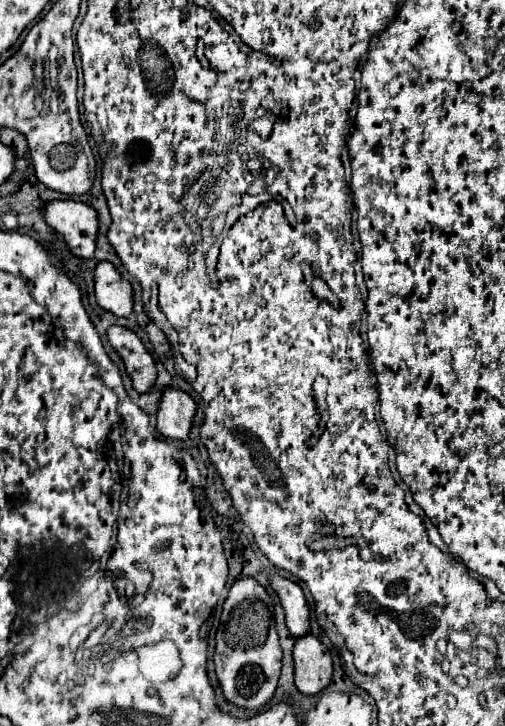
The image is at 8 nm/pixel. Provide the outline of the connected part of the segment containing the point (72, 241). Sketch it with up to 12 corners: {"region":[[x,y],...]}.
{"region":[[53,200],[45,220],[79,258],[93,258],[99,214],[75,200]]}

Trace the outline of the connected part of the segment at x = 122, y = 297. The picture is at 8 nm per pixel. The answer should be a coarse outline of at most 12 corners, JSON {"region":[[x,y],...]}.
{"region":[[111,262],[95,270],[101,308],[133,314],[133,286]]}

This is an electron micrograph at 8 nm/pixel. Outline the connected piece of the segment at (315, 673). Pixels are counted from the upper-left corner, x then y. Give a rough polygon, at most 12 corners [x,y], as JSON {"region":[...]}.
{"region":[[313,634],[295,642],[295,684],[321,692],[331,652]]}

